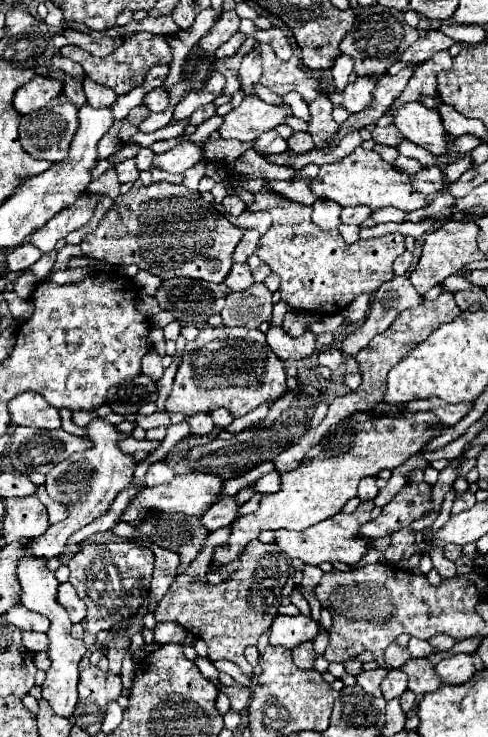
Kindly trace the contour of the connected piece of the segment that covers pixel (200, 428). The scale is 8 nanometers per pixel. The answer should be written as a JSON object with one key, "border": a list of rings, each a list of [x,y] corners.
{"border":[[[196,413],[189,417],[188,424],[194,435],[206,435],[206,433],[212,433],[214,429],[210,413]]]}

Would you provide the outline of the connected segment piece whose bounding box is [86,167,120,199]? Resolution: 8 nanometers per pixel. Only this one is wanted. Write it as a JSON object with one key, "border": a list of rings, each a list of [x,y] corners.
{"border":[[[110,167],[100,179],[93,180],[86,189],[87,192],[98,191],[98,193],[106,193],[112,199],[116,199],[120,195],[120,181],[116,177],[114,167]]]}

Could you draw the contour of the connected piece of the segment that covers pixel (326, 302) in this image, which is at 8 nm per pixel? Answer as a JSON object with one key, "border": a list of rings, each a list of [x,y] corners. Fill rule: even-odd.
{"border":[[[260,191],[254,195],[254,205],[246,206],[250,211],[268,211],[274,219],[272,227],[260,237],[256,255],[270,265],[270,269],[280,275],[280,295],[282,301],[288,303],[292,311],[312,311],[312,313],[340,313],[344,311],[350,301],[354,301],[362,293],[376,291],[384,281],[392,279],[392,261],[404,253],[404,237],[400,233],[390,233],[378,239],[370,241],[356,241],[354,245],[348,245],[336,229],[322,231],[311,221],[312,206],[298,205],[288,201],[283,195],[274,191]]]}

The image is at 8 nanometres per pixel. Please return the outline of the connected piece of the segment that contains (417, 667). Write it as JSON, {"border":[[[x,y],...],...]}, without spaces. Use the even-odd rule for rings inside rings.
{"border":[[[410,659],[406,665],[402,666],[402,669],[406,669],[406,673],[408,673],[408,681],[410,681],[408,689],[414,691],[416,695],[436,691],[442,685],[434,667],[422,659]]]}

